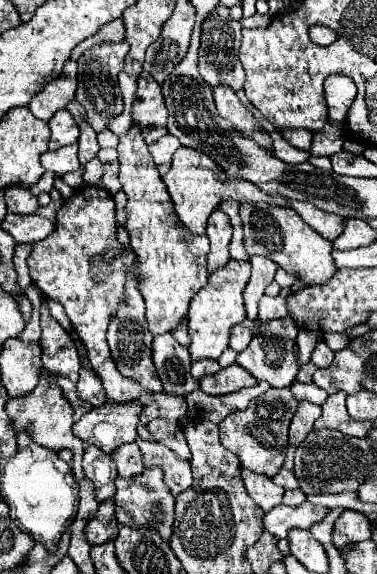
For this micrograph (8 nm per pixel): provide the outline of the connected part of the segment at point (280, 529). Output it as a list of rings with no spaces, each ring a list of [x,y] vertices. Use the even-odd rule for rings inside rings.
[[[310,501],[298,505],[298,507],[288,507],[288,505],[278,505],[272,511],[268,511],[262,519],[262,525],[268,533],[272,533],[276,539],[284,539],[288,529],[300,527],[300,529],[310,529],[314,523],[318,523],[324,515],[328,513],[328,507],[312,505]]]

